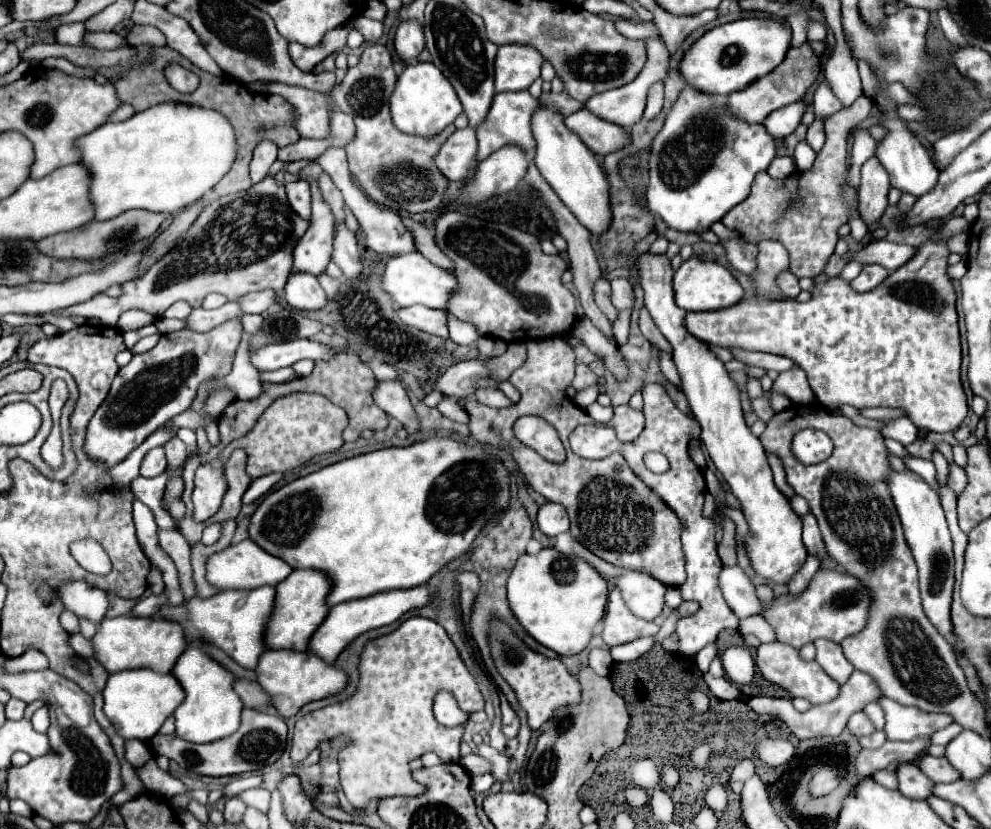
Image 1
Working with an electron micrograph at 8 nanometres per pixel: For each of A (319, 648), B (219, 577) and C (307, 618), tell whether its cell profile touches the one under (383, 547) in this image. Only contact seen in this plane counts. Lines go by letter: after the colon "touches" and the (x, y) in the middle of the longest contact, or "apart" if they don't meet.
A: touches (379, 593)
B: touches (271, 554)
C: touches (326, 577)

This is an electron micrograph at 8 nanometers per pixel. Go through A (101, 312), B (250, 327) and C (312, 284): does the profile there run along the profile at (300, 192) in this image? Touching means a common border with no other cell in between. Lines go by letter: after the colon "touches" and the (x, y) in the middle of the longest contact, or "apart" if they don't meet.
A: touches (291, 206)
B: apart
C: apart

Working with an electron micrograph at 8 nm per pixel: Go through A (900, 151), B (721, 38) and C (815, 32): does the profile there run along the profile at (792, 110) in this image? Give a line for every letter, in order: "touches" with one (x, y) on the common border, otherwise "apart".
A: apart
B: apart
C: apart

